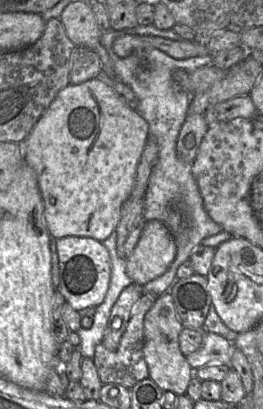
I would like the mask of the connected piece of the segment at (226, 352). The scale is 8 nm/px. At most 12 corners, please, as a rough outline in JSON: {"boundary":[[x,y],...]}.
{"boundary":[[204,332],[200,348],[186,356],[194,370],[228,365],[231,342]]}

